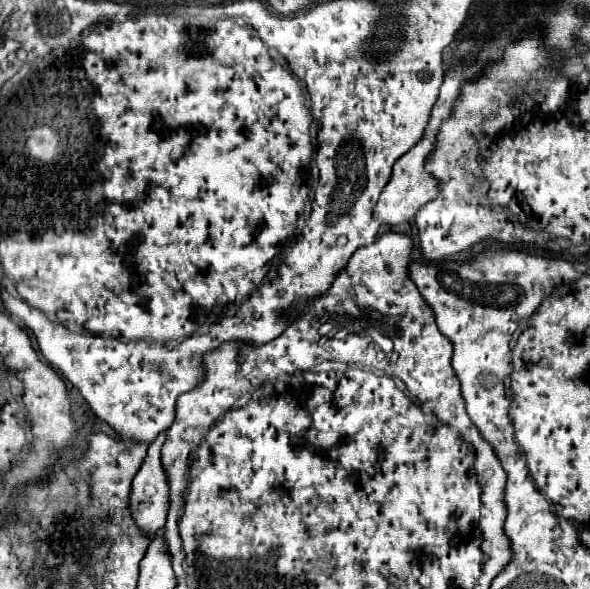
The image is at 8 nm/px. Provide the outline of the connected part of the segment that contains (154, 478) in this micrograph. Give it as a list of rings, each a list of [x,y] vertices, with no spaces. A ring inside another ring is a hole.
[[[164,433],[158,435],[154,443],[148,447],[148,455],[132,481],[130,491],[130,513],[140,531],[150,539],[154,539],[156,531],[166,523],[166,507],[168,507],[168,483],[160,463],[160,447],[164,443]]]

